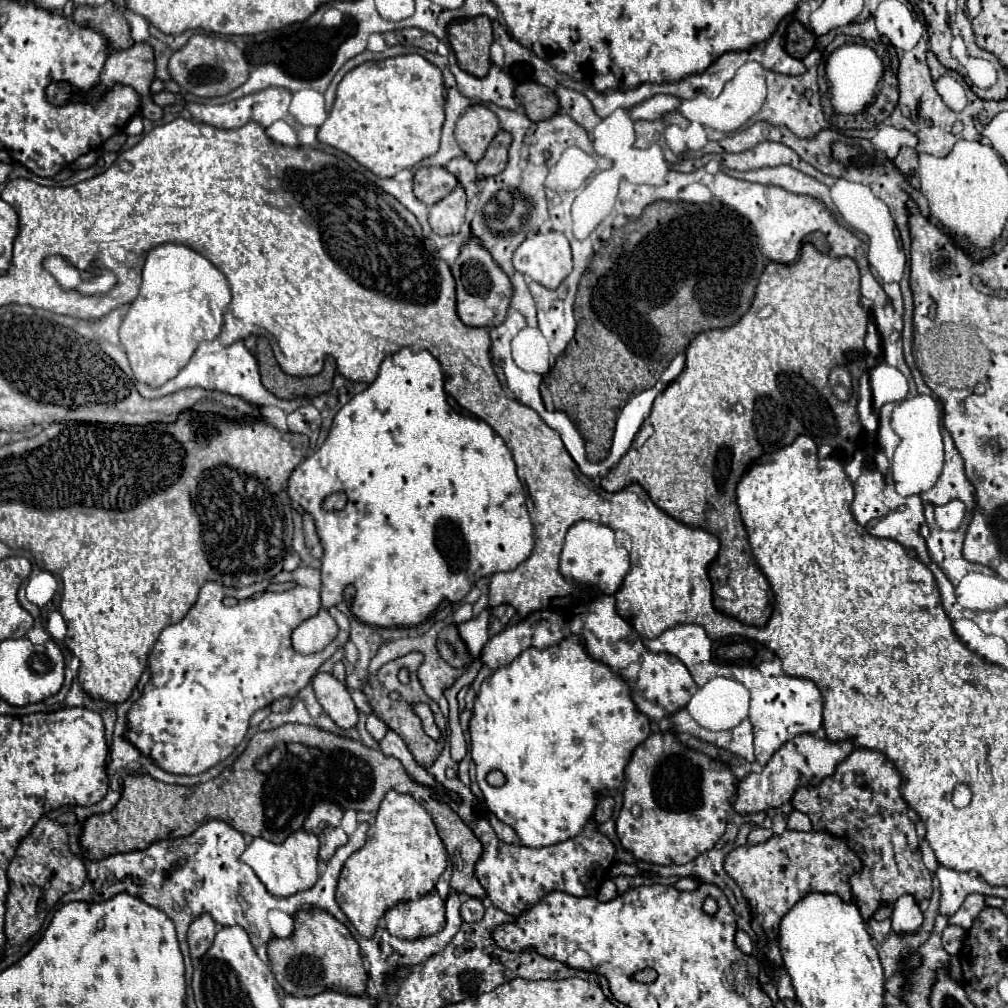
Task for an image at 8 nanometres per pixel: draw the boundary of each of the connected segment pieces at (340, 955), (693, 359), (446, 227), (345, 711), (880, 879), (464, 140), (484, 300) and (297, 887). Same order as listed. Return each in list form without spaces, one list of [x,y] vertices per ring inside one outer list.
[[[321,908],[297,910],[293,918],[293,934],[289,938],[271,938],[267,944],[271,970],[283,992],[291,996],[315,996],[325,990],[353,996],[365,994],[367,972],[363,968],[359,944],[355,942],[347,926]]]
[[[803,244],[797,262],[769,262],[761,274],[755,300],[747,314],[729,328],[701,332],[687,346],[683,372],[663,390],[663,394],[655,398],[649,416],[651,425],[641,427],[629,452],[601,480],[601,488],[607,492],[619,492],[629,484],[641,484],[663,512],[687,526],[703,528],[719,538],[721,550],[709,568],[709,578],[713,582],[713,590],[731,586],[737,598],[723,600],[715,596],[713,602],[719,612],[733,616],[743,624],[767,624],[773,612],[773,592],[753,560],[747,530],[735,502],[735,486],[753,460],[791,444],[801,434],[815,438],[819,446],[829,444],[833,448],[849,436],[851,424],[857,422],[857,402],[837,400],[827,384],[827,376],[833,366],[841,364],[845,364],[855,378],[863,374],[867,358],[867,350],[863,346],[865,328],[867,312],[859,302],[859,270],[855,260],[825,256],[817,252],[813,244]]]
[[[457,186],[449,196],[445,196],[443,200],[429,208],[429,224],[433,232],[441,236],[457,234],[461,230],[461,224],[465,222],[465,208],[467,208],[465,190]]]
[[[317,674],[313,678],[313,688],[323,710],[339,728],[347,730],[357,726],[359,712],[353,704],[349,690],[337,678],[333,678],[331,674]]]
[[[855,748],[833,776],[813,788],[799,788],[791,800],[795,810],[811,818],[813,830],[843,834],[861,858],[863,870],[849,878],[849,886],[863,920],[871,920],[879,906],[893,906],[905,894],[911,894],[917,902],[931,898],[933,874],[921,862],[915,822],[899,788],[901,774],[883,752]]]
[[[473,104],[457,120],[455,138],[459,148],[471,162],[479,162],[491,144],[493,136],[499,132],[497,116],[483,104]]]
[[[471,234],[463,242],[459,256],[451,264],[451,274],[455,278],[457,290],[457,314],[463,324],[473,328],[495,328],[505,320],[509,300],[513,296],[511,280],[505,276],[505,272],[501,272],[491,252],[481,244],[481,240],[475,234]]]
[[[297,830],[287,836],[285,842],[273,844],[263,838],[253,838],[253,842],[247,846],[247,850],[241,854],[241,862],[253,868],[257,878],[265,884],[265,888],[273,896],[291,896],[295,892],[311,888],[317,878],[317,850],[319,850],[319,840],[313,832],[307,830]]]

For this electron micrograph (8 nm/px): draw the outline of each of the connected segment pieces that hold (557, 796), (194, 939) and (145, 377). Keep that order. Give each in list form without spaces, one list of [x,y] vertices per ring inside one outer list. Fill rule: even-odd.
[[[569,636],[569,638],[561,640],[561,644],[555,644],[555,646],[543,648],[543,650],[527,648],[511,664],[497,668],[489,678],[485,678],[479,694],[475,696],[473,716],[469,720],[469,734],[471,734],[471,756],[477,766],[477,784],[483,792],[487,810],[493,812],[501,822],[509,824],[517,832],[523,846],[533,846],[533,848],[537,846],[539,848],[539,846],[551,846],[551,844],[557,844],[557,842],[563,842],[563,840],[577,836],[583,830],[585,822],[591,818],[591,814],[593,814],[595,806],[601,802],[601,798],[615,796],[619,792],[619,788],[623,784],[623,768],[627,766],[633,748],[637,744],[641,744],[651,734],[651,724],[649,724],[649,718],[635,708],[629,684],[619,674],[615,674],[607,664],[593,660],[587,654],[581,636]],[[491,770],[501,770],[505,774],[505,784],[501,788],[493,788],[485,782],[485,774]]]
[[[201,914],[197,916],[187,932],[187,940],[189,940],[189,950],[191,950],[191,958],[197,960],[201,958],[209,946],[213,944],[215,938],[215,922],[209,914]]]
[[[183,244],[151,248],[145,258],[139,296],[119,330],[135,380],[149,388],[159,388],[177,376],[203,340],[219,336],[229,302],[231,288],[227,278],[205,256]]]

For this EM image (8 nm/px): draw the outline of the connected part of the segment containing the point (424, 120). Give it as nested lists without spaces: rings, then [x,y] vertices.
[[[405,54],[381,62],[361,64],[355,70],[347,72],[345,78],[341,80],[333,110],[329,112],[325,124],[319,128],[317,140],[349,154],[353,160],[369,168],[379,178],[393,178],[399,170],[413,168],[421,160],[437,154],[441,126],[445,122],[443,90],[445,86],[441,70],[419,54]]]

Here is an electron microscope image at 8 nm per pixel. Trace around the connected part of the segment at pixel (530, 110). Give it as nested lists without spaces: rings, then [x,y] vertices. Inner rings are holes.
[[[525,82],[515,90],[515,96],[521,100],[529,120],[541,122],[557,114],[559,110],[559,100],[557,94],[537,82]]]

